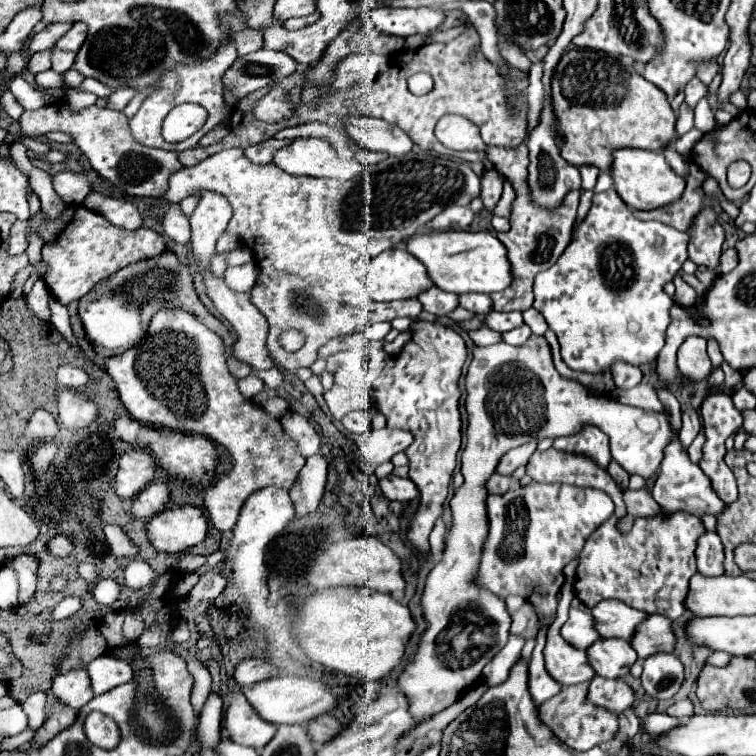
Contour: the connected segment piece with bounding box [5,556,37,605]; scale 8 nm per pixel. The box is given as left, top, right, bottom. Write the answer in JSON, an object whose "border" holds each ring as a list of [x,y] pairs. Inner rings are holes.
{"border":[[[17,556],[5,566],[13,568],[18,577],[18,602],[20,605],[27,604],[31,596],[35,594],[35,580],[37,580],[37,560],[31,556]]]}

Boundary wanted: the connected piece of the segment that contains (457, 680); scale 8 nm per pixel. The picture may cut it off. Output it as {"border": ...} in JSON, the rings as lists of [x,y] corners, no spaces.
{"border":[[[531,334],[523,346],[495,344],[473,348],[473,360],[467,374],[467,414],[467,446],[461,456],[465,484],[451,498],[453,520],[443,558],[431,570],[421,600],[429,628],[421,634],[421,644],[413,662],[407,664],[399,676],[399,690],[411,698],[411,714],[417,720],[425,720],[449,708],[465,688],[481,678],[485,664],[509,638],[511,616],[505,608],[505,600],[475,582],[481,548],[489,532],[485,506],[489,492],[485,484],[495,472],[501,456],[533,440],[573,436],[591,424],[609,436],[615,462],[629,474],[639,474],[647,480],[659,470],[663,448],[677,436],[665,412],[647,412],[627,406],[607,394],[593,396],[587,386],[559,376],[553,366],[549,342],[545,336],[537,334]]]}

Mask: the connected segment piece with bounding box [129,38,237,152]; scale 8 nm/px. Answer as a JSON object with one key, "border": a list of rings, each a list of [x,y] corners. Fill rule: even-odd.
{"border":[[[227,38],[219,50],[207,58],[207,60],[199,60],[199,62],[193,62],[193,64],[177,64],[173,66],[169,72],[165,72],[157,84],[153,84],[153,92],[143,100],[139,112],[129,120],[129,126],[131,126],[131,132],[133,136],[137,138],[137,142],[145,144],[145,146],[153,146],[153,148],[163,148],[163,150],[175,150],[175,152],[181,152],[181,150],[187,150],[187,148],[193,148],[197,146],[199,138],[205,136],[209,130],[213,130],[217,124],[221,124],[225,120],[225,100],[223,100],[223,86],[221,86],[221,74],[235,62],[237,58],[237,48],[235,48],[235,40],[233,38]],[[185,102],[193,102],[193,104],[199,104],[203,106],[209,116],[207,116],[207,122],[205,126],[195,132],[193,136],[189,136],[187,140],[183,142],[177,142],[177,144],[169,144],[163,140],[161,136],[161,126],[163,126],[163,120],[165,116],[177,106],[177,104],[185,104]]]}

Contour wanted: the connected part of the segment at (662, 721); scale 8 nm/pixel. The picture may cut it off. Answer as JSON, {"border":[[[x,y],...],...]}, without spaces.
{"border":[[[651,714],[651,716],[643,718],[643,728],[645,728],[647,732],[657,732],[657,734],[667,732],[667,730],[673,730],[673,728],[677,728],[679,724],[681,724],[681,720],[671,718],[669,714]]]}

